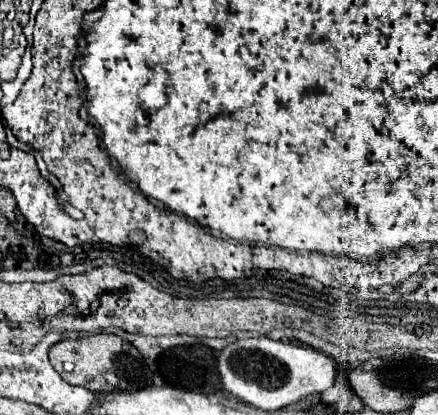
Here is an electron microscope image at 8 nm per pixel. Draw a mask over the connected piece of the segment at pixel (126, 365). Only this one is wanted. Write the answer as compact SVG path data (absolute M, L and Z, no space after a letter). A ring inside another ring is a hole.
M97 334L97 336L77 338L77 340L61 340L49 350L49 360L65 382L73 386L83 386L97 394L113 392L113 390L129 392L129 390L141 390L153 386L153 372L147 368L145 360L139 358L137 348L115 334ZM65 360L71 360L75 364L75 370L71 374L67 374L61 368Z

